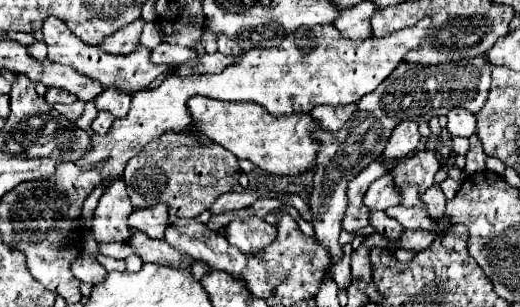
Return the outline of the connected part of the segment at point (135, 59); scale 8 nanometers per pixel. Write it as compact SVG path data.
M47 17L43 21L43 41L47 45L47 59L51 63L59 63L59 65L67 65L67 67L73 67L77 73L81 75L87 75L99 83L103 83L105 87L115 87L117 91L121 93L135 93L139 89L145 89L151 81L155 81L161 73L173 73L171 67L161 67L161 65L153 65L149 61L149 55L151 51L145 49L145 47L137 47L137 51L133 51L131 55L109 55L105 51L101 51L99 47L93 47L93 45L87 45L83 43L79 37L75 37L67 25L63 21L59 21L57 17Z

